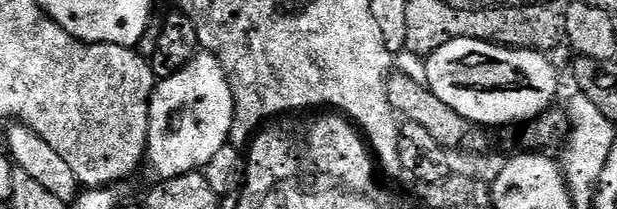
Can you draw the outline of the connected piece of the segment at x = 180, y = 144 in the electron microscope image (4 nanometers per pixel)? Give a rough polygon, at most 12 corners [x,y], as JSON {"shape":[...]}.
{"shape":[[199,51],[154,86],[155,178],[205,170],[228,144],[230,75]]}

